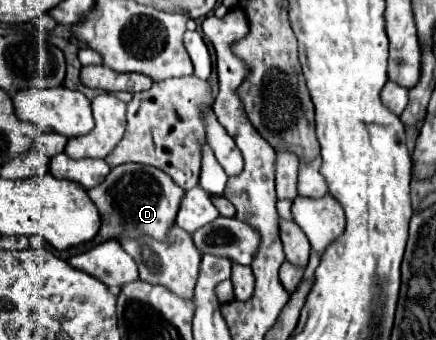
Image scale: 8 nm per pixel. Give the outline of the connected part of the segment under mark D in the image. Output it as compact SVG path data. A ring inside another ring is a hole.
M122 164L112 168L112 172L104 178L100 186L88 190L88 196L98 208L102 218L100 232L92 240L94 244L120 240L120 238L140 238L140 236L150 236L162 242L168 240L170 228L176 222L176 214L184 190L176 186L176 182L172 182L168 174L164 174L154 166Z

